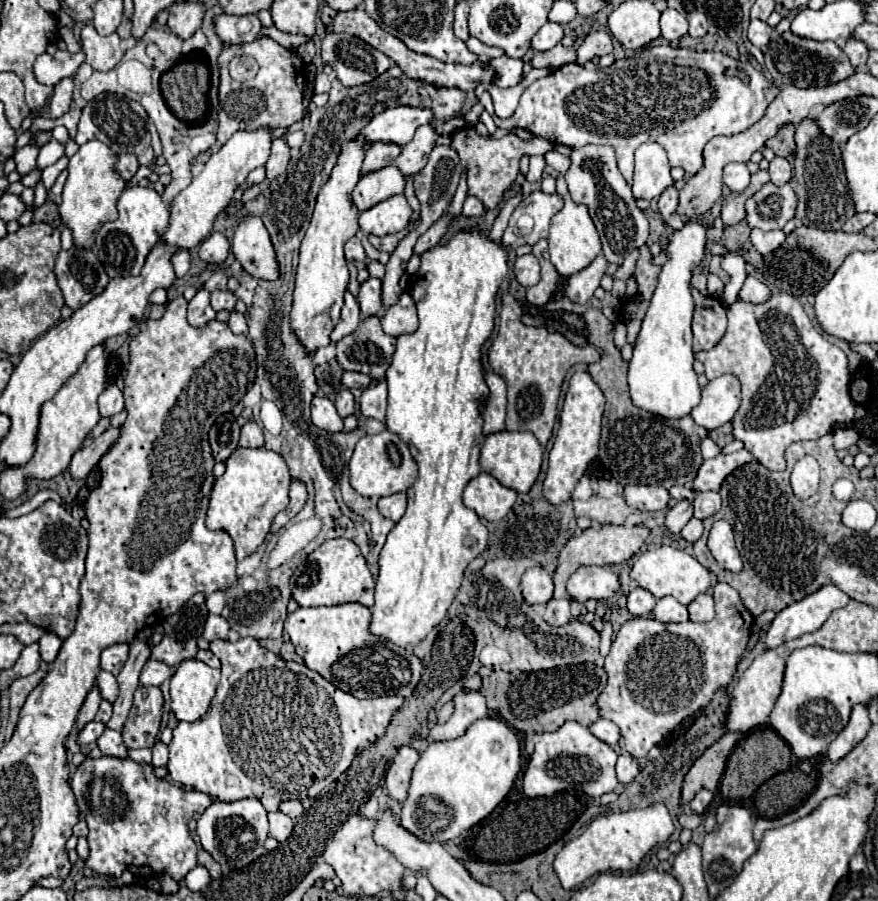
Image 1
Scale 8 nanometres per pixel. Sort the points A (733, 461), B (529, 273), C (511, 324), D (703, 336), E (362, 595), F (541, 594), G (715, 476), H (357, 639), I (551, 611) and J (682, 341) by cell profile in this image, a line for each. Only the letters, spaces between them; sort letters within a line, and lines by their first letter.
A G
B
C
D
E
F
H
I
J

